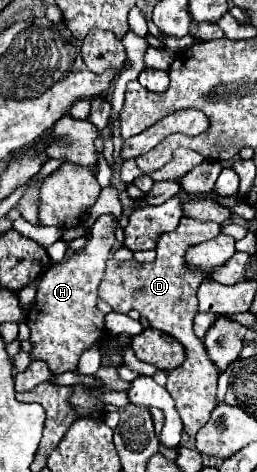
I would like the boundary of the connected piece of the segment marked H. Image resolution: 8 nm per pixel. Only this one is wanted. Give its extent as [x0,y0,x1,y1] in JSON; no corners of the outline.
[27,216,115,374]

